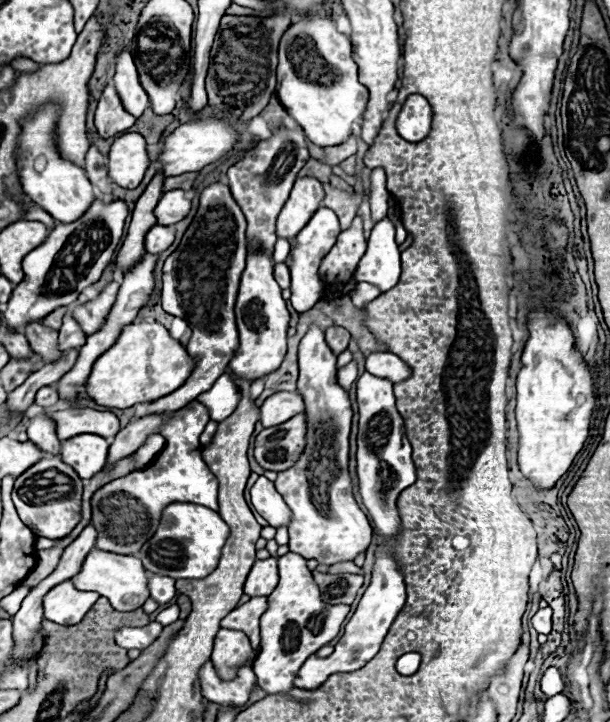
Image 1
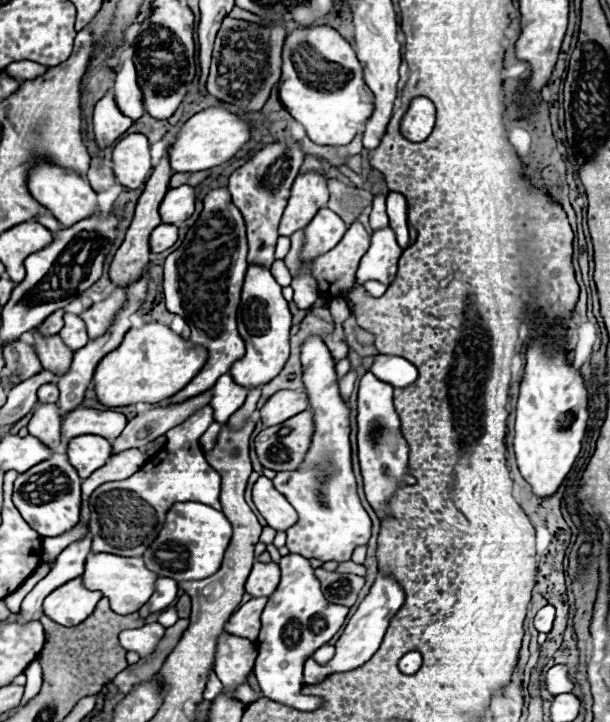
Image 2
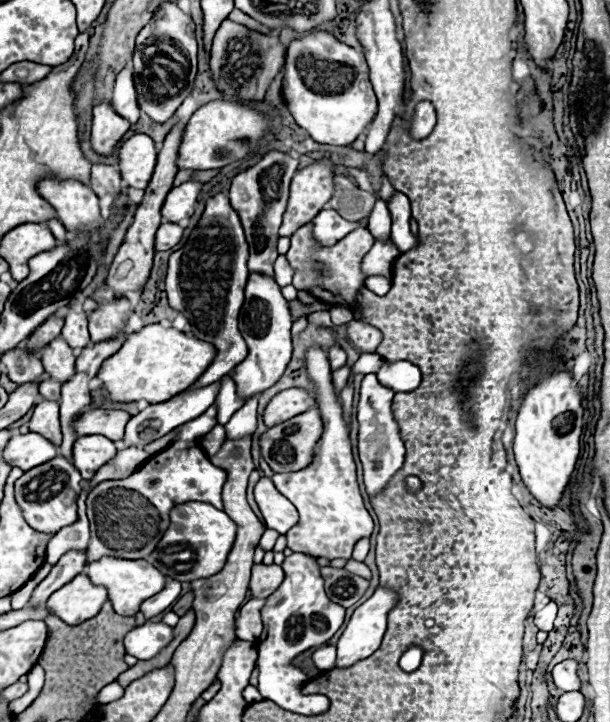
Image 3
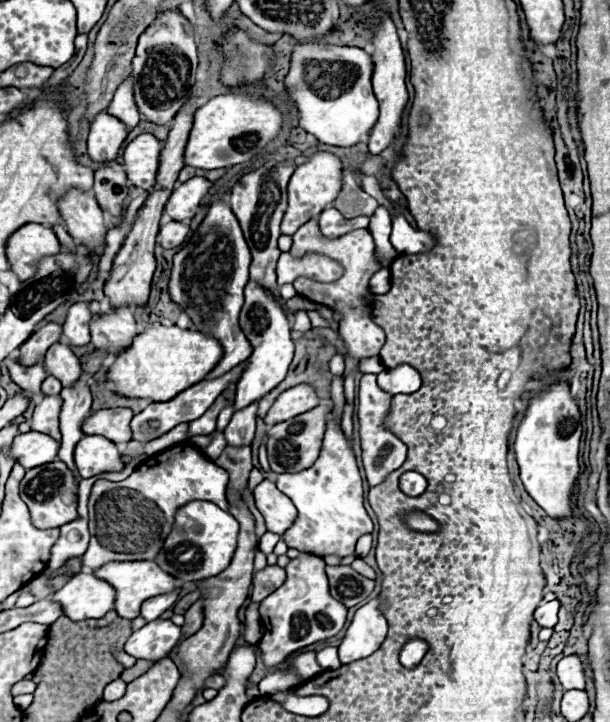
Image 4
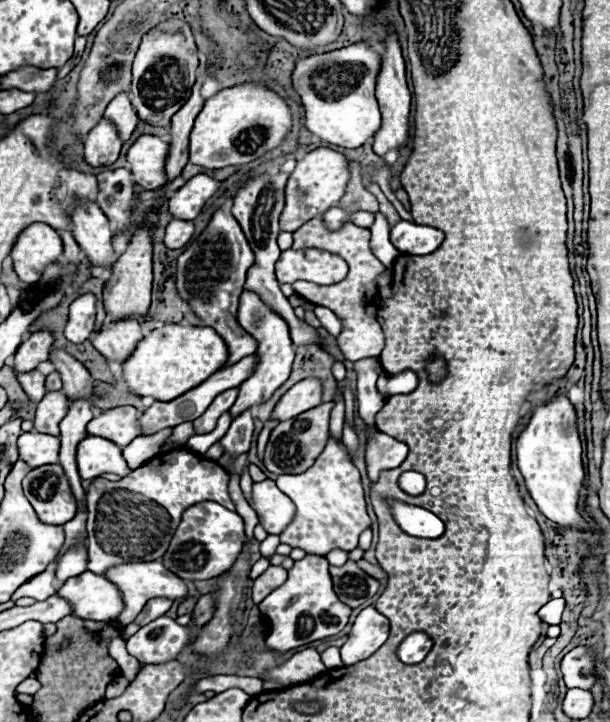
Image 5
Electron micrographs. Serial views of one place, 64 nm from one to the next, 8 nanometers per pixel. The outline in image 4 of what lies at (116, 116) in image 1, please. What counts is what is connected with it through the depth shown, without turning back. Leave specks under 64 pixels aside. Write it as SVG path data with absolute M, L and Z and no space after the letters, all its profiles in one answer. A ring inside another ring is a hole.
M106 110L98 112L98 116L92 122L90 136L88 136L88 154L96 162L114 160L124 138L128 134L128 128L110 116Z

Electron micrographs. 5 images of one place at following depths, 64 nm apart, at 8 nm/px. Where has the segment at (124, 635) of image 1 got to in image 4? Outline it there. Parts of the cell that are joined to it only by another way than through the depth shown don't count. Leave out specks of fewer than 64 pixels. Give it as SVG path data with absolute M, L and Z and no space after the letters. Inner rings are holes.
M154 620L132 632L126 640L126 652L138 660L162 660L178 644L180 628L170 620Z

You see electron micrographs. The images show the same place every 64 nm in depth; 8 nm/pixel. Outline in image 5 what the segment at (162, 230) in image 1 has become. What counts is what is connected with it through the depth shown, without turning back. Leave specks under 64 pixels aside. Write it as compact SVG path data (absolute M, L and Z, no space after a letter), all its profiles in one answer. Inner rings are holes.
M172 220L166 226L166 234L164 234L164 244L166 248L182 248L184 244L190 242L194 234L194 224L186 222L186 220Z

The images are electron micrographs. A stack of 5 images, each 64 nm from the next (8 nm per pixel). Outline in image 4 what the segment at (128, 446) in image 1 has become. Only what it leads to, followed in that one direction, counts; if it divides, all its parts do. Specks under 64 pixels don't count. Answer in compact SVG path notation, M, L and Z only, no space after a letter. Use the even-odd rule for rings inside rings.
M244 362L234 366L230 372L214 378L214 380L204 380L204 382L198 382L194 384L192 388L180 392L178 396L174 396L174 400L168 400L168 402L154 402L150 404L146 410L142 410L140 414L136 414L130 422L130 430L132 430L132 440L138 440L138 442L150 442L154 438L160 438L162 434L170 432L174 426L178 424L184 424L184 422L190 422L190 420L196 420L198 416L202 416L212 404L214 400L222 394L222 390L230 384L230 382L236 382L238 376L242 374L242 368L244 368Z

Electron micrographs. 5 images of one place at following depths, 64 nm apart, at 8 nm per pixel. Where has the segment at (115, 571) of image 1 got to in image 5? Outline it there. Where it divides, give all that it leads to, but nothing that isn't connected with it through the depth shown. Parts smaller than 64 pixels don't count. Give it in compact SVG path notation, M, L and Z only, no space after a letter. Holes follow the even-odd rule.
M140 562L140 564L120 564L116 568L108 568L104 572L104 576L108 580L112 580L120 592L122 592L122 602L124 602L124 608L122 608L122 614L118 616L118 622L122 626L128 626L130 622L134 622L134 618L138 616L138 612L142 610L142 606L150 600L150 598L172 598L172 600L178 600L178 598L186 598L186 582L178 576L174 576L170 570L166 570L160 562Z

